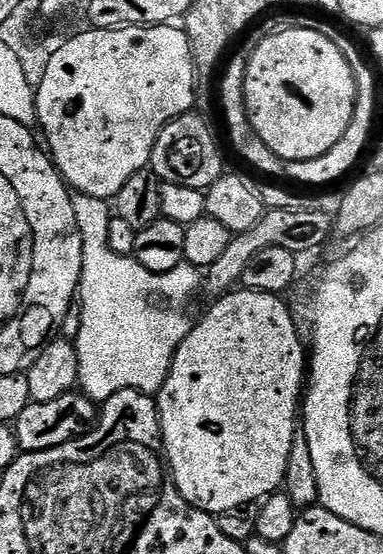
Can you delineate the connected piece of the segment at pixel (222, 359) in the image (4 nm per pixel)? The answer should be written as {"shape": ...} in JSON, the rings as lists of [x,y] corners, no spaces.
{"shape":[[[236,289],[217,298],[213,302],[216,304],[201,319],[199,316],[193,322],[192,332],[182,341],[182,345],[178,345],[174,361],[170,365],[170,373],[158,392],[160,437],[170,478],[176,482],[180,495],[191,507],[207,511],[213,517],[230,509],[259,504],[269,495],[279,492],[286,477],[286,461],[290,461],[290,445],[294,441],[294,433],[298,430],[298,408],[302,403],[302,388],[306,383],[306,343],[305,340],[304,343],[300,340],[300,331],[292,320],[292,311],[282,300],[280,295],[247,289]]]}

